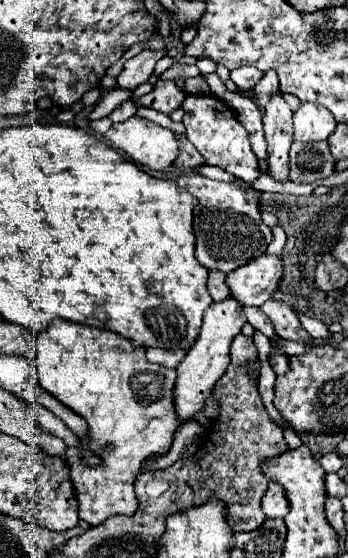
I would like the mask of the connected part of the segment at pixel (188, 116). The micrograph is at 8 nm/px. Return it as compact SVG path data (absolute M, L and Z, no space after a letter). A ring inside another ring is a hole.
M186 97L182 103L184 109L184 127L188 141L198 149L198 153L204 157L208 165L222 167L224 171L232 173L234 177L240 177L244 181L258 179L258 159L252 153L248 131L240 125L240 121L234 117L234 111L224 105L224 101L216 97Z

